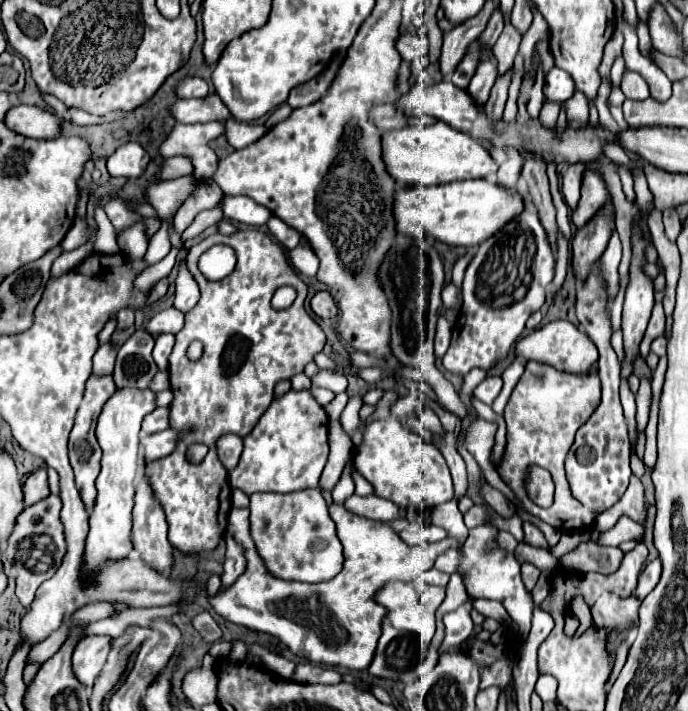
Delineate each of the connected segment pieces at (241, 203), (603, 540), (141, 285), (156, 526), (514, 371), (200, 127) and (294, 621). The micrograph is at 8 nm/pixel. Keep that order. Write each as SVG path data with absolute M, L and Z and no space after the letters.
M235 195L225 197L223 201L223 215L225 219L245 223L245 225L265 225L271 219L271 211L249 197Z
M621 517L621 521L617 521L617 525L607 531L607 533L601 533L599 535L599 541L595 541L597 545L609 545L609 547L617 547L619 543L623 541L635 541L635 543L641 543L645 537L645 529L635 523L635 521L629 521L629 517Z
M173 247L171 253L169 253L163 261L155 263L153 267L147 267L141 275L137 275L137 279L135 279L135 289L137 289L137 291L147 291L153 283L165 279L165 277L171 273L173 265L175 265L175 257L177 257L177 253L179 253L179 249Z
M145 475L137 479L137 493L135 493L135 507L133 507L133 547L139 551L141 559L149 567L157 571L167 571L173 565L171 543L167 541L167 519L165 519L161 503L157 503L153 489L147 483L149 479Z
M515 359L515 361L503 371L503 375L501 375L501 379L503 379L503 389L501 389L499 397L497 397L495 403L493 403L493 411L495 411L497 415L503 415L503 407L505 407L505 403L507 403L507 399L509 399L513 387L515 387L517 381L521 379L523 369L525 369L523 363L519 363L519 361Z
M179 123L161 145L161 155L167 159L183 155L193 163L193 177L197 181L209 179L217 169L217 155L209 149L207 143L219 135L225 135L223 123Z
M331 505L329 513L337 525L337 537L343 545L343 569L331 581L299 583L277 579L265 571L249 535L249 509L233 507L229 513L227 533L233 533L239 543L245 545L247 569L233 585L219 589L213 597L209 597L209 603L231 623L279 637L299 657L313 663L361 671L373 661L377 639L381 637L381 619L387 613L385 607L375 603L375 593L387 581L413 581L423 571L431 569L435 559L441 555L441 543L437 543L435 555L431 547L429 557L419 545L407 545L399 539L387 523L369 521L339 505Z

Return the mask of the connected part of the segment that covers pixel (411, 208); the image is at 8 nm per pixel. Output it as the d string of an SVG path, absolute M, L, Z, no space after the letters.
M469 179L437 187L411 187L395 193L397 231L415 237L435 237L453 247L477 247L489 235L501 231L505 223L517 219L523 209L523 197L505 189L497 181Z

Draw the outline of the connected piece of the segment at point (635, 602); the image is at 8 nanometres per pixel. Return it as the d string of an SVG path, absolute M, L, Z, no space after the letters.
M605 593L593 607L593 627L605 627L605 629L617 629L627 631L631 627L637 627L637 611L641 607L641 599L633 597L619 597L615 593Z

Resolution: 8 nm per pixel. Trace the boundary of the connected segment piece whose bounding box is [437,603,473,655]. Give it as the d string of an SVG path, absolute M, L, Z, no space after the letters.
M465 603L457 611L447 613L443 617L445 637L443 637L443 641L441 641L439 649L437 649L439 655L447 653L453 647L459 647L471 635L473 623L471 617L469 617L469 611L471 611L471 605Z

